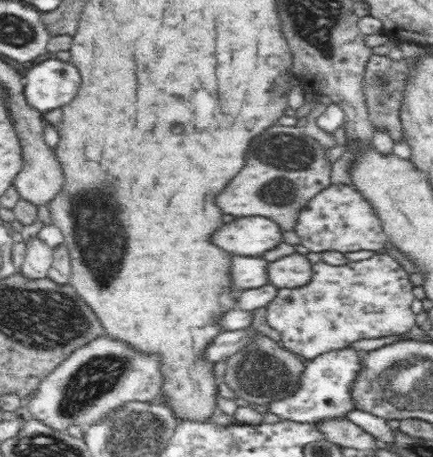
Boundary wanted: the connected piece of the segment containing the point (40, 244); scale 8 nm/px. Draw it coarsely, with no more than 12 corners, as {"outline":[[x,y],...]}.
{"outline":[[37,237],[27,241],[17,272],[47,278],[54,249]]}

